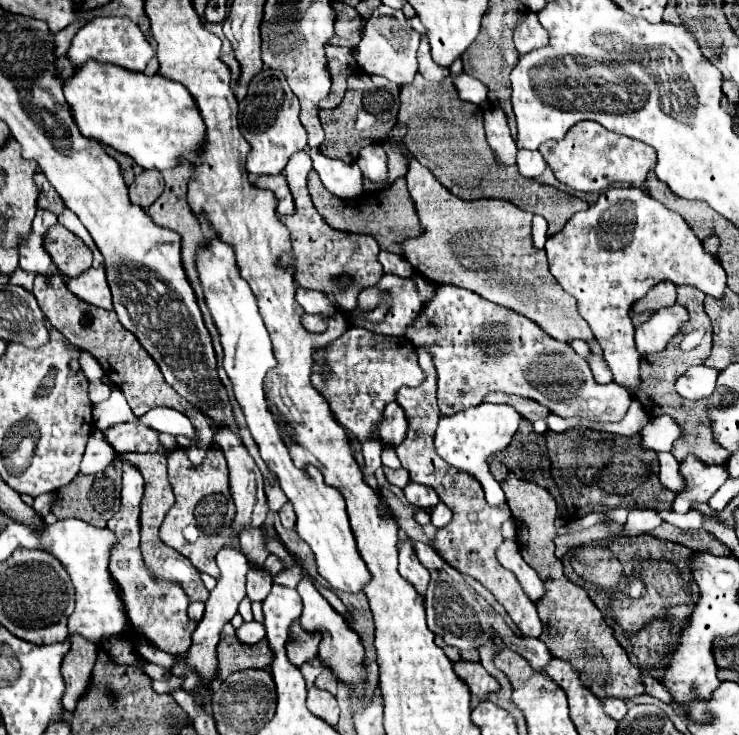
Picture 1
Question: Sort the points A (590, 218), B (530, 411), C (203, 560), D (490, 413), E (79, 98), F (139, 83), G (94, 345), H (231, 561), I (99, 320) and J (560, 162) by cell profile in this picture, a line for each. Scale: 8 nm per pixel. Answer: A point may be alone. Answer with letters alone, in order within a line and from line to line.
A
B
C
D
E F
G I
H
J

